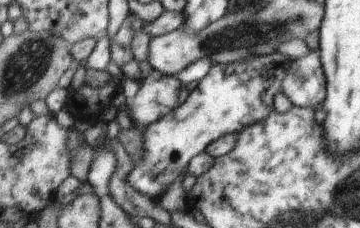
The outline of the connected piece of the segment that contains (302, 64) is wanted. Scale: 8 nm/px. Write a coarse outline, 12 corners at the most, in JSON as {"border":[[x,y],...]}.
{"border":[[318,51],[289,63],[283,94],[301,108],[326,97]]}

